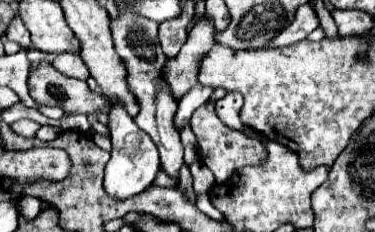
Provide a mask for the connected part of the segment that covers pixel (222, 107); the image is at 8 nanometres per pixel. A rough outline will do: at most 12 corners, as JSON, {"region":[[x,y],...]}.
{"region":[[228,92],[216,102],[216,114],[234,130],[240,122],[242,94]]}

